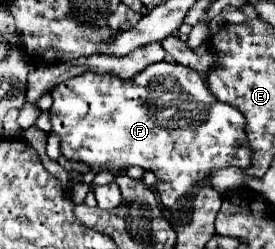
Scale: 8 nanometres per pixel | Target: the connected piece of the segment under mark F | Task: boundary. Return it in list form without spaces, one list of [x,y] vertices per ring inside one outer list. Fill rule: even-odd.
[[[163,60],[163,62],[157,62],[157,64],[149,66],[149,68],[145,68],[143,72],[133,76],[131,80],[123,80],[123,78],[119,78],[115,74],[103,74],[101,76],[101,74],[95,74],[95,72],[85,72],[81,76],[75,76],[75,78],[65,80],[59,86],[55,86],[51,96],[53,96],[53,106],[51,106],[49,114],[51,114],[53,134],[61,136],[61,140],[63,140],[61,142],[61,154],[65,158],[69,158],[69,160],[87,162],[93,172],[101,172],[101,170],[123,172],[129,166],[141,166],[145,170],[151,170],[157,176],[155,192],[157,192],[159,202],[165,210],[171,212],[171,218],[175,218],[175,220],[179,220],[179,218],[183,218],[187,214],[187,210],[191,208],[191,196],[195,194],[195,188],[201,182],[205,182],[213,170],[219,170],[219,168],[225,168],[225,166],[237,166],[237,168],[249,168],[251,166],[251,146],[247,142],[243,114],[237,108],[233,108],[233,106],[225,106],[223,102],[217,102],[217,98],[213,98],[209,94],[209,86],[205,86],[205,78],[197,70],[191,70],[187,66],[179,66],[175,62],[165,62]]]

